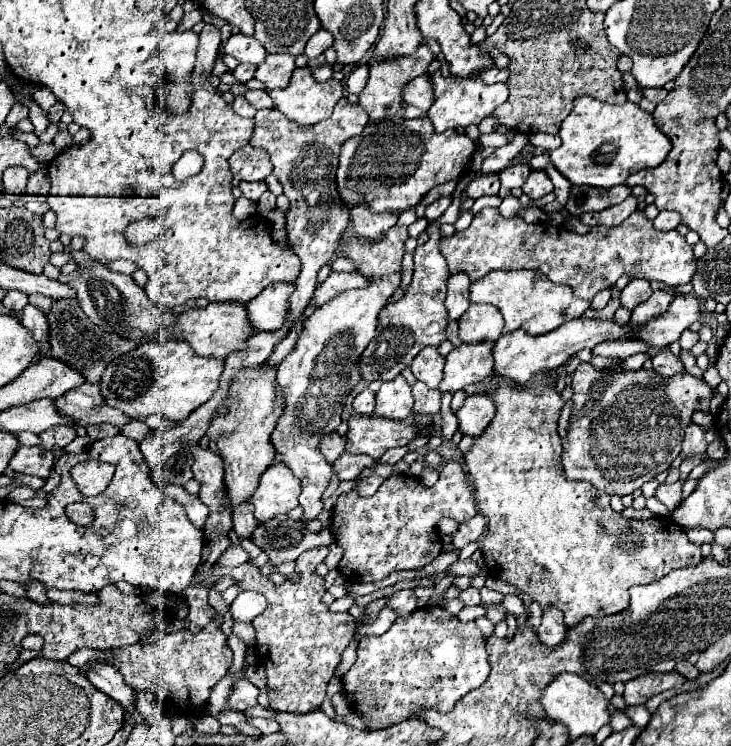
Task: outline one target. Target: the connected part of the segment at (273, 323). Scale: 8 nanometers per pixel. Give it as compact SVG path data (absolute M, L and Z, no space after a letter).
M270 284L258 300L252 300L246 306L248 322L252 324L254 332L270 332L282 326L286 318L286 298L294 290L294 284Z

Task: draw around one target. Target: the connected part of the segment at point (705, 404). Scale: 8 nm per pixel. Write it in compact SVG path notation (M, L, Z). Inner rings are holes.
M586 362L578 364L572 376L572 388L574 388L574 396L572 396L574 404L572 404L566 436L562 440L562 446L564 446L562 464L564 464L566 476L570 480L586 480L610 496L632 494L636 488L642 488L642 484L652 480L656 474L670 470L670 464L680 454L682 438L692 420L692 414L698 410L708 412L710 398L712 398L712 388L708 388L708 384L702 378L694 378L688 372L662 378L654 370L644 370L644 368L634 372L626 372L626 370L602 372ZM598 382L604 386L604 390L598 402L594 404L594 408L590 412L584 412L584 406L590 400L588 398L590 390Z

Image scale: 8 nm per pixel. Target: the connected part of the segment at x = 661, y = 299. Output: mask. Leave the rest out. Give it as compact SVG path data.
M666 290L654 292L646 302L642 302L638 308L632 310L632 320L630 322L634 322L634 326L638 326L638 324L644 324L646 320L652 320L654 316L664 314L674 298L676 298L674 292L666 292Z

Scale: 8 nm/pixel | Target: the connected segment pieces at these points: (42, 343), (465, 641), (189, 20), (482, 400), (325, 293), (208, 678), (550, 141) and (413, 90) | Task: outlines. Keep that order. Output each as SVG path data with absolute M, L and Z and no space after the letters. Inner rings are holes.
M28 304L22 312L22 326L32 334L34 342L38 344L40 352L36 358L46 358L50 356L50 346L48 346L48 324L46 324L46 314L38 310L36 306Z
M434 606L424 612L412 612L406 618L396 618L390 630L380 636L364 636L358 644L356 662L342 676L342 688L350 708L368 724L366 730L382 730L412 718L422 708L450 712L460 698L482 686L488 674L490 666L480 628L474 622L460 622L442 606Z
M192 10L192 12L188 12L188 14L182 16L182 20L180 20L180 24L178 24L178 30L180 30L180 32L192 30L192 26L194 26L196 22L200 22L200 20L202 20L202 14L200 14L198 10Z
M484 394L468 396L464 406L456 412L456 416L460 420L460 430L464 434L478 438L482 434L482 430L486 430L486 426L494 418L494 412L496 412L496 408L494 408L494 402L490 400L490 396L484 396Z
M332 272L312 294L310 304L312 306L322 306L324 302L328 302L332 296L336 296L338 292L346 292L352 288L364 288L368 284L368 280L360 274L360 272Z
M208 624L202 632L192 634L190 630L180 630L176 634L166 634L164 638L160 638L154 644L134 644L134 646L124 646L124 648L114 648L112 650L112 662L106 660L108 664L114 664L120 674L124 676L124 680L128 684L132 684L134 690L148 690L152 694L156 694L156 698L166 700L165 712L168 716L173 713L172 705L179 706L180 714L187 715L189 712L199 714L199 708L204 708L210 696L210 690L222 680L222 676L226 674L226 670L232 666L232 650L228 648L228 640L226 634L216 628L214 624Z
M532 134L530 136L530 144L542 146L546 150L554 150L554 148L558 148L562 144L562 140L556 134Z
M428 74L418 76L418 80L412 80L410 88L406 88L404 102L410 106L416 106L426 112L430 108L432 100L434 100L434 86L432 86Z

